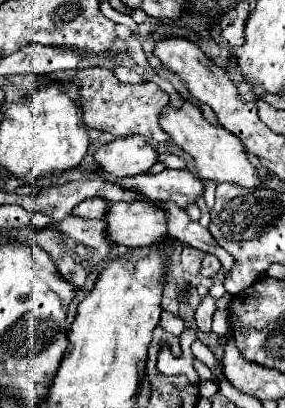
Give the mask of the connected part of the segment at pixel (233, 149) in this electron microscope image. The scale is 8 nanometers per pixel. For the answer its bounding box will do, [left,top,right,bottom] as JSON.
[162,103,264,189]

